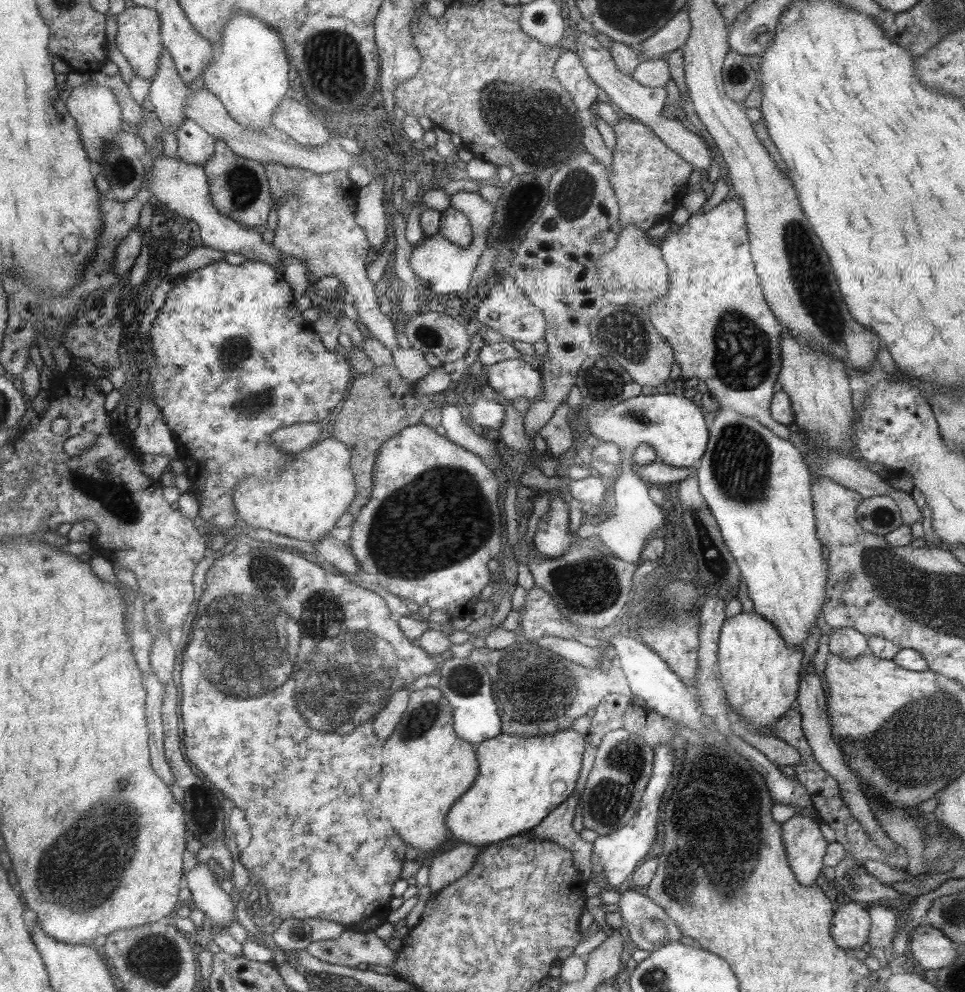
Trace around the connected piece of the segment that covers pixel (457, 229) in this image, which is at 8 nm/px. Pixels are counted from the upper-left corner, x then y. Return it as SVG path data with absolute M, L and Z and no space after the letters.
M447 207L440 212L438 236L441 242L458 248L467 248L471 243L469 218L458 209Z

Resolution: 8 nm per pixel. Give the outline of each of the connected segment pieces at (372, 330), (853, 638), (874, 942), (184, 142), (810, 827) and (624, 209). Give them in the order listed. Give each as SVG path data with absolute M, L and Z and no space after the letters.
M265 163L267 182L271 190L271 208L275 208L277 223L271 242L279 253L293 257L305 266L308 282L314 284L320 278L333 275L345 285L345 291L353 296L357 316L371 337L390 351L395 350L395 330L387 316L379 312L373 283L365 276L365 256L369 242L363 229L353 222L357 186L347 180L345 171L327 174L277 163Z
M845 627L833 630L828 639L828 652L845 659L845 661L859 657L859 655L869 651L866 636L859 633L857 629Z
M886 904L870 908L871 932L867 939L868 949L889 947L897 929L897 920L891 908Z
M188 118L181 121L174 135L177 140L177 157L187 164L199 163L203 166L214 154L215 138L195 121Z
M795 814L783 822L782 837L787 864L794 872L798 884L815 884L827 846L817 824L813 824L809 818Z
M620 116L617 123L613 126L615 135L615 147L611 149L611 176L609 181L611 188L617 194L619 221L621 227L629 224L635 225L643 231L649 230L651 226L661 223L664 219L668 220L674 208L680 204L683 195L688 191L688 178L691 174L692 166L687 164L683 158L679 158L673 150L667 148L649 128L641 123L633 122Z

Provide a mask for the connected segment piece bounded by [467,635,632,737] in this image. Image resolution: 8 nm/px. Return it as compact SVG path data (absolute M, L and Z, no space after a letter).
M517 635L515 643L501 650L489 650L483 646L472 649L467 655L475 663L483 665L490 674L491 692L495 692L495 704L499 704L499 716L503 716L503 733L522 737L539 737L555 731L569 729L577 716L595 708L608 694L619 693L629 698L629 681L618 665L609 670L583 668L559 654L539 647Z

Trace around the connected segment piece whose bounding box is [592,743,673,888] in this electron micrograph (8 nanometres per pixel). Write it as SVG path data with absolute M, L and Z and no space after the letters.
M669 743L659 745L653 752L653 771L650 775L650 781L642 794L641 803L638 805L635 816L631 818L625 827L610 834L605 834L605 836L597 836L592 842L592 852L599 858L598 863L601 864L602 877L605 879L607 888L621 884L629 874L633 873L635 866L647 854L647 850L649 850L649 846L655 838L653 836L655 834L655 824L657 824L655 820L657 820L657 814L660 814L659 800L661 800L661 794L665 794L663 790L665 790L667 782L670 782L669 772L673 768L673 754L671 754Z

